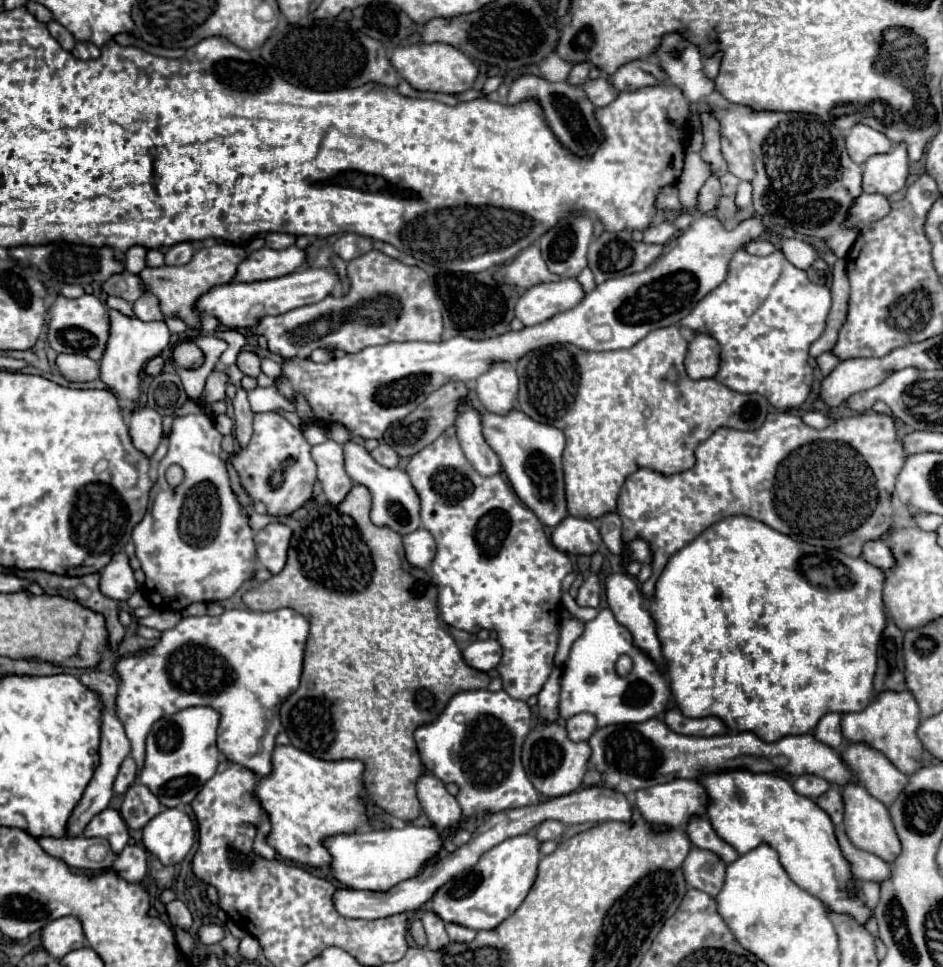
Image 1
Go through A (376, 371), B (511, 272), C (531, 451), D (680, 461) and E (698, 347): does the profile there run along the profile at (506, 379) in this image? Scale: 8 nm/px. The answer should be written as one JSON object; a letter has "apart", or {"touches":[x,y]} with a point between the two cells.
{"A":{"touches":[490,368]},"B":"apart","C":{"touches":[499,413]},"D":{"touches":[518,384]},"E":"apart"}

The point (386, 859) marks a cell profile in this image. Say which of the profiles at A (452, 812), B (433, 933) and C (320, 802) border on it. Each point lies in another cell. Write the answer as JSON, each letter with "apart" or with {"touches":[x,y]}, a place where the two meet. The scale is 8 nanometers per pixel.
{"A":{"touches":[443,829]},"B":"apart","C":{"touches":[337,835]}}

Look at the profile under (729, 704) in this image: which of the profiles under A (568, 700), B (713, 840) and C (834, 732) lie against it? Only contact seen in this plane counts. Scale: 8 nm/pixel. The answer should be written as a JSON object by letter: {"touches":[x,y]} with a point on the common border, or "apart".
{"A":{"touches":[669,684]},"B":"apart","C":{"touches":[824,715]}}

